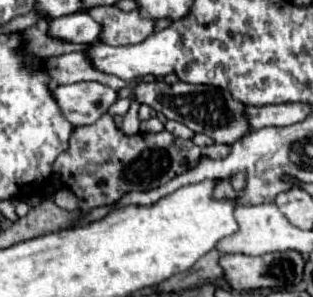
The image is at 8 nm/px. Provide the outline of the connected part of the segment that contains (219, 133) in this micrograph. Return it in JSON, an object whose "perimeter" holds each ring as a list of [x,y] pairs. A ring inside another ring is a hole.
{"perimeter":[[[135,82],[131,90],[131,100],[137,104],[147,104],[155,112],[163,112],[169,120],[181,122],[189,126],[193,132],[203,132],[211,136],[217,144],[233,144],[241,136],[249,132],[249,124],[245,124],[243,110],[245,106],[229,96],[229,92],[213,88],[213,86],[197,86],[197,84],[185,84],[177,82],[173,86],[167,86],[165,82]]]}

